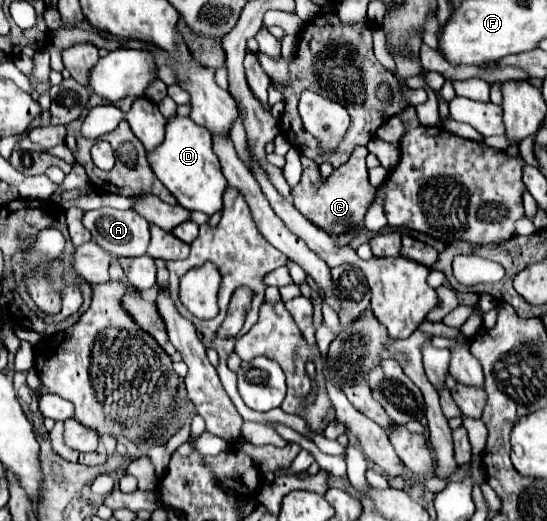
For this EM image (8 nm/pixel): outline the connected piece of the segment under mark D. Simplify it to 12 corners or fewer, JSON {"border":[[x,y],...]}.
{"border":[[171,116],[147,152],[187,210],[223,210],[211,132]]}

